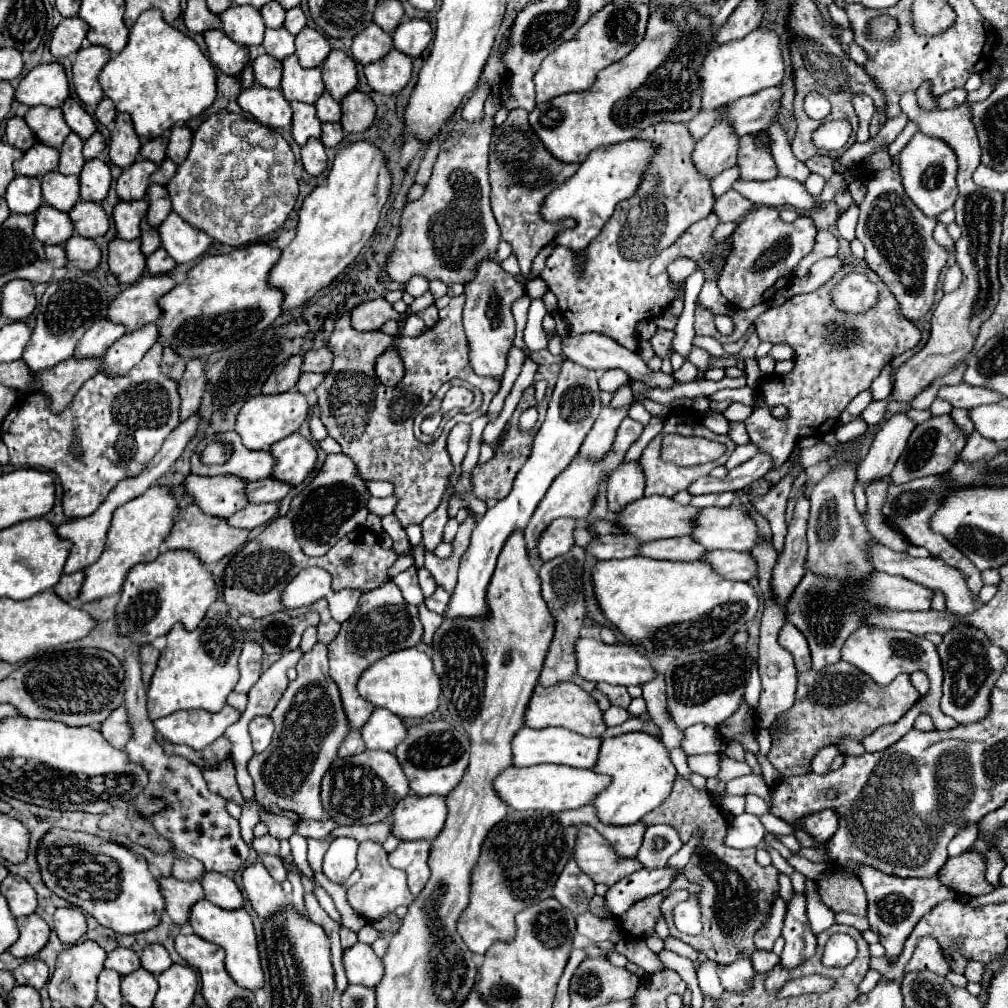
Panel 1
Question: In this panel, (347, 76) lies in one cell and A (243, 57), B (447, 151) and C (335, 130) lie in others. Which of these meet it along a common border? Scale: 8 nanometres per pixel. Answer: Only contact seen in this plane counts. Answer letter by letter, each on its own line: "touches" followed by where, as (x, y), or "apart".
A: apart
B: apart
C: apart

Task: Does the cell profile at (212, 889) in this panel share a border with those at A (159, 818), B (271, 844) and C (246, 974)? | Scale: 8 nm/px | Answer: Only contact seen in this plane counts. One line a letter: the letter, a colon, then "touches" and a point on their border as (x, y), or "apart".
A: touches (217, 872)
B: apart
C: touches (220, 906)

